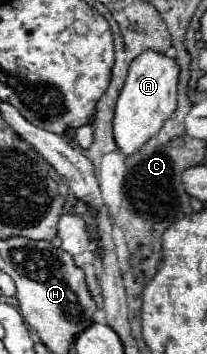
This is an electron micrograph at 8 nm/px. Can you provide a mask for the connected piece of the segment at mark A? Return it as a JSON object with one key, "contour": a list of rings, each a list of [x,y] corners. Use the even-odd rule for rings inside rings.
{"contour":[[[146,50],[138,58],[134,58],[122,94],[116,102],[116,114],[114,114],[114,138],[124,154],[128,156],[134,154],[144,142],[148,142],[162,128],[162,124],[176,110],[178,74],[180,66],[176,58],[170,58],[164,52]]]}

